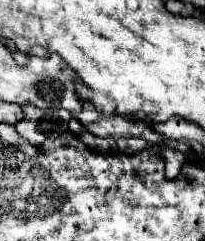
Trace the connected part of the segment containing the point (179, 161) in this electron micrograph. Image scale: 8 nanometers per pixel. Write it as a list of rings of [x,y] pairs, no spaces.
[[[163,147],[161,153],[163,153],[163,159],[165,159],[165,163],[167,163],[167,177],[169,177],[169,179],[179,177],[183,163],[187,163],[187,157],[185,157],[183,153],[173,151],[173,149],[167,149],[167,147]]]

